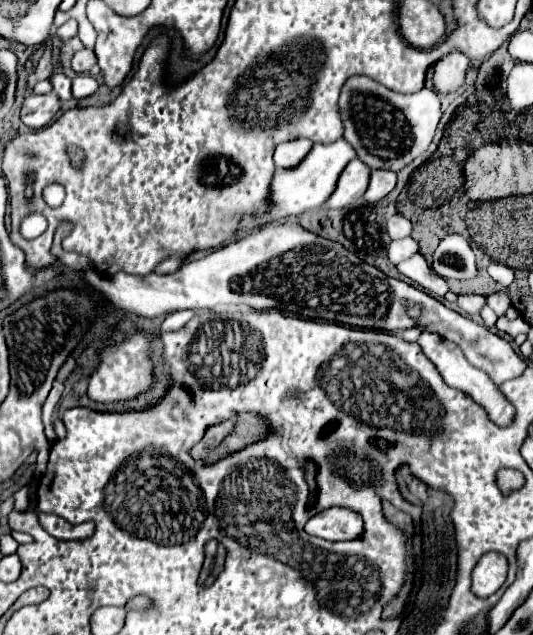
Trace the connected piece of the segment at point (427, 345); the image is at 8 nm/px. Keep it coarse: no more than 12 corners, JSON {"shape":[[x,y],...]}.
{"shape":[[422,332],[418,344],[448,386],[464,390],[508,426],[514,408],[460,348]]}

